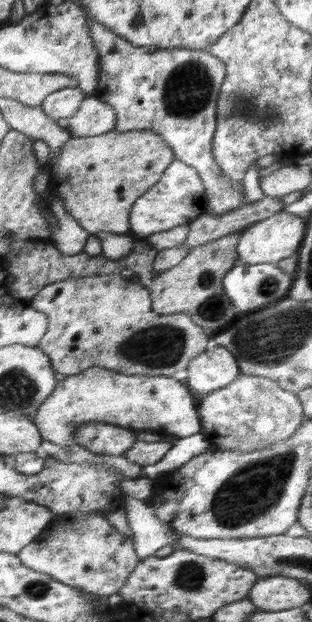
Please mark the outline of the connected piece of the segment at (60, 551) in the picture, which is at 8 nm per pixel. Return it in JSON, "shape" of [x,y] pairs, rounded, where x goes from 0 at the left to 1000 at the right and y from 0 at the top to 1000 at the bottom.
{"shape":[[[231,823],[173,830],[167,838],[154,839],[151,846],[122,859],[112,870],[83,876],[54,894],[71,908],[147,921],[151,926],[170,928],[192,937],[256,944],[288,953],[343,960],[372,953],[426,920],[429,910],[446,900],[433,889],[426,865],[385,857],[324,825]]]}

